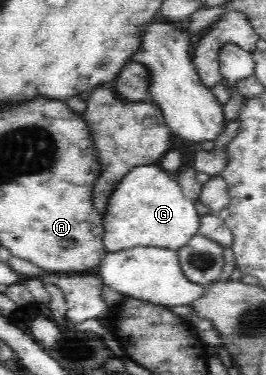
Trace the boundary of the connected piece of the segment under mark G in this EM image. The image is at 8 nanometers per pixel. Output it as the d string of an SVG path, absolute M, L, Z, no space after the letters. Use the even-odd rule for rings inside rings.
M156 163L136 166L122 178L108 198L107 214L103 217L103 245L108 253L135 246L178 250L200 227L201 215L195 203L181 190L176 174L165 171Z

